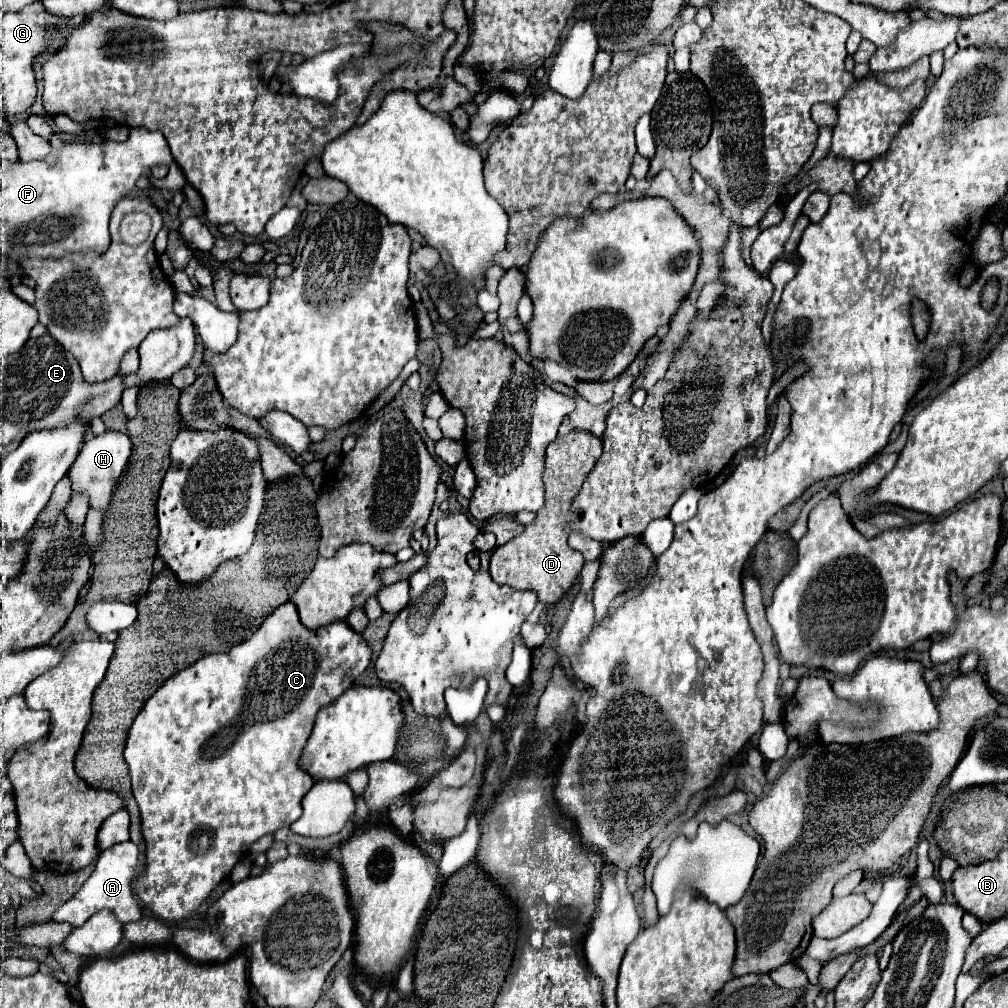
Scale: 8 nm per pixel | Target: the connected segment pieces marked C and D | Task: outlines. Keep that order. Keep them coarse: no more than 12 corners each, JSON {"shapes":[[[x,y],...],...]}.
{"shapes":[[[285,602],[125,744],[139,898],[187,918],[293,824],[315,714],[365,672]],[[591,432],[557,436],[545,506],[495,548],[491,578],[555,604],[583,568],[569,516],[603,452]]]}

